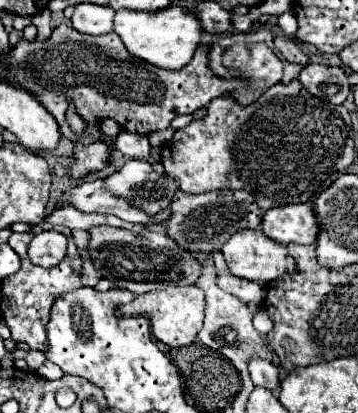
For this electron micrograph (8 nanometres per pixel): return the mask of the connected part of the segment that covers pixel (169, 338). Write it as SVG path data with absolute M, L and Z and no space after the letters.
M170 286L166 290L136 296L130 304L118 306L118 310L122 316L146 316L156 340L172 348L182 348L190 346L198 336L204 320L204 304L204 292L198 286Z

